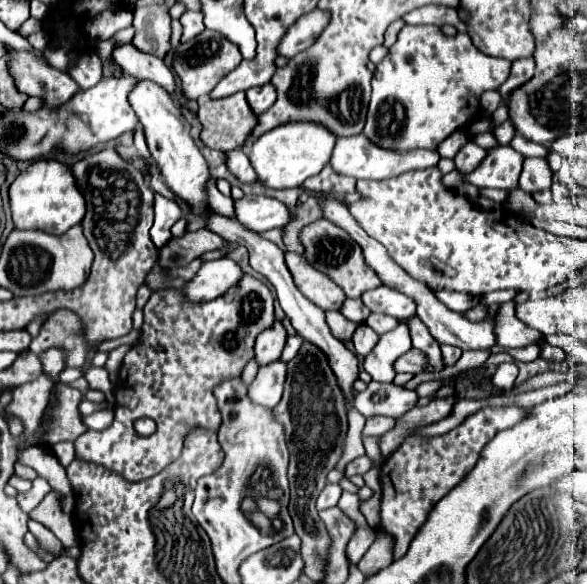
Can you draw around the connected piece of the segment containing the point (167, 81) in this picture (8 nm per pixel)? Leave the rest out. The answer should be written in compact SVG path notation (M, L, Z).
M126 43L126 45L118 45L114 49L114 61L128 75L132 75L140 81L142 79L154 81L156 85L164 87L172 97L176 95L174 75L162 59L156 59L154 55L140 55L140 51L136 51L136 47L132 47L132 43Z

